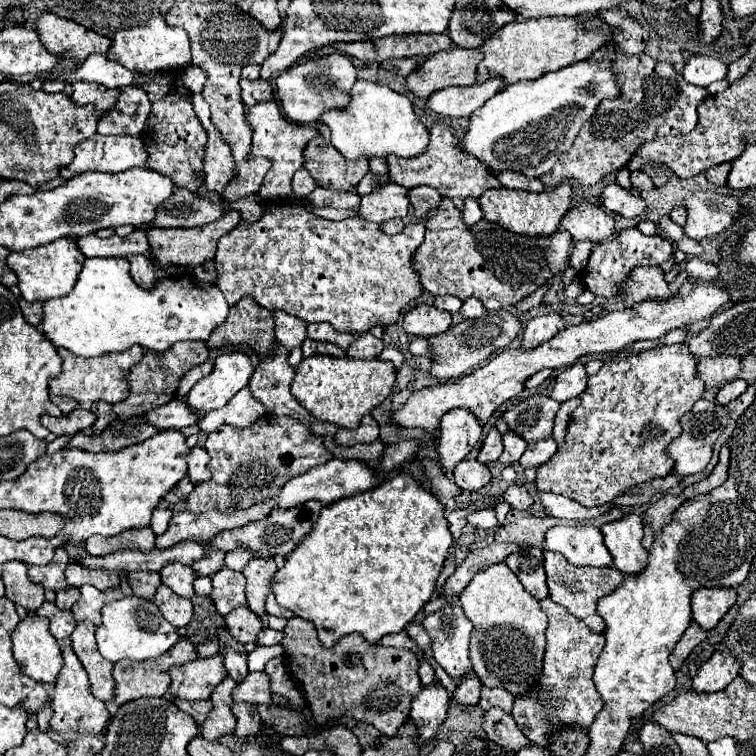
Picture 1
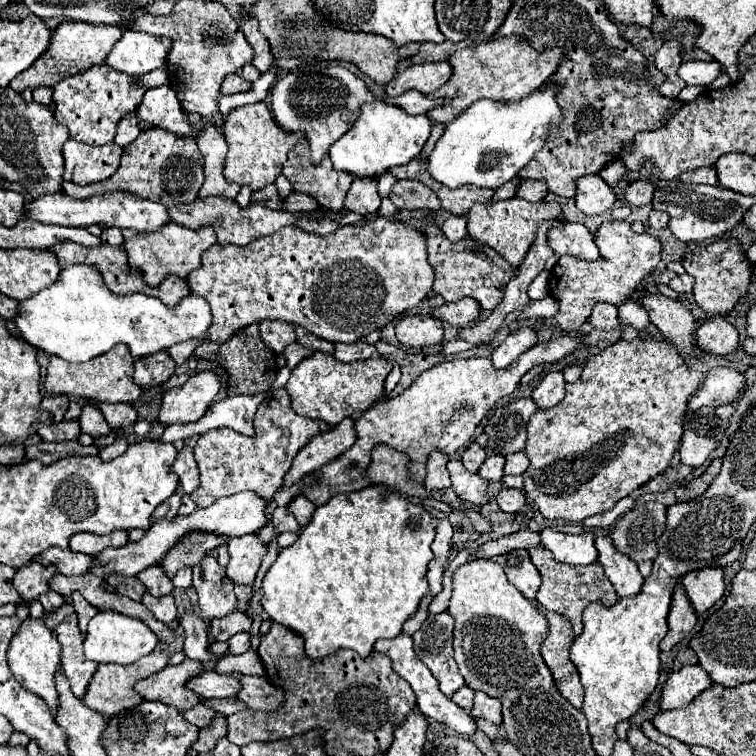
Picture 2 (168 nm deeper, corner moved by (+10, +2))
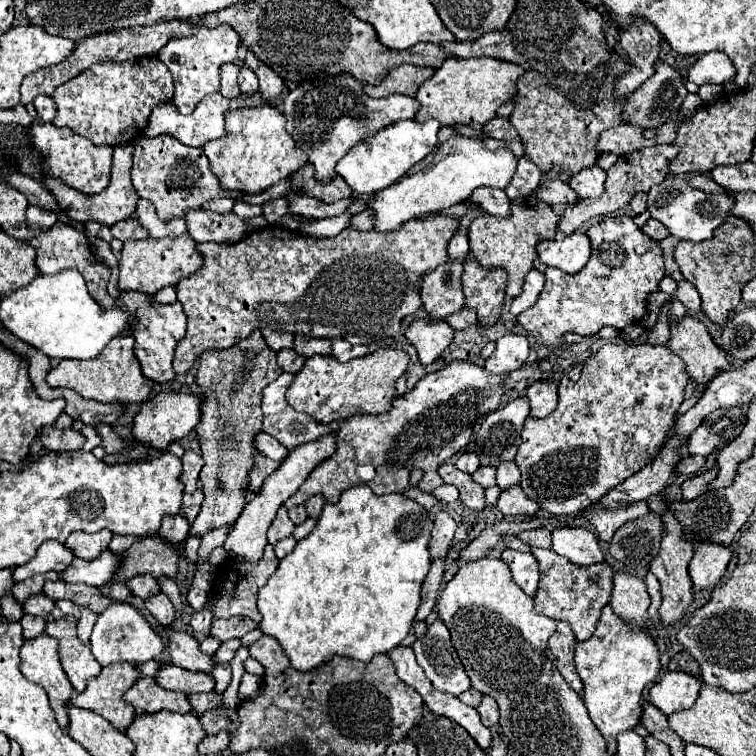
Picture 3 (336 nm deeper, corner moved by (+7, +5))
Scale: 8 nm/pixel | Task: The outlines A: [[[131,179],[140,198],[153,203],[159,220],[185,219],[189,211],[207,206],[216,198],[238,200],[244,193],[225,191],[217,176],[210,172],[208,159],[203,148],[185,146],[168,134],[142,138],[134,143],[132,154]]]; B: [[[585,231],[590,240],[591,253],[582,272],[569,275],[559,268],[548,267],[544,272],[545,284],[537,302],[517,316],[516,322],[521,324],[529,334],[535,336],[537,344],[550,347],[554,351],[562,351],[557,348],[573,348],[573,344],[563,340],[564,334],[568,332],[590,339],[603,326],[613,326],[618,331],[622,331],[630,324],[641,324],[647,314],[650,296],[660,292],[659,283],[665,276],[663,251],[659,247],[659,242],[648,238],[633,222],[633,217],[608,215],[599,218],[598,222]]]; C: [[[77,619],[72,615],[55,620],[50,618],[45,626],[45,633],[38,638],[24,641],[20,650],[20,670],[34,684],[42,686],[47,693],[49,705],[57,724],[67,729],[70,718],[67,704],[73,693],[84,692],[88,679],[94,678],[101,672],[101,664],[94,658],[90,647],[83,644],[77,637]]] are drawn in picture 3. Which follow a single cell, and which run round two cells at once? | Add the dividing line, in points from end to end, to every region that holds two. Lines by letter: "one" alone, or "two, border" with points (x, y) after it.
A: one
B: one
C: two, border (44, 633), (57, 641), (57, 655), (60, 665), (74, 692)

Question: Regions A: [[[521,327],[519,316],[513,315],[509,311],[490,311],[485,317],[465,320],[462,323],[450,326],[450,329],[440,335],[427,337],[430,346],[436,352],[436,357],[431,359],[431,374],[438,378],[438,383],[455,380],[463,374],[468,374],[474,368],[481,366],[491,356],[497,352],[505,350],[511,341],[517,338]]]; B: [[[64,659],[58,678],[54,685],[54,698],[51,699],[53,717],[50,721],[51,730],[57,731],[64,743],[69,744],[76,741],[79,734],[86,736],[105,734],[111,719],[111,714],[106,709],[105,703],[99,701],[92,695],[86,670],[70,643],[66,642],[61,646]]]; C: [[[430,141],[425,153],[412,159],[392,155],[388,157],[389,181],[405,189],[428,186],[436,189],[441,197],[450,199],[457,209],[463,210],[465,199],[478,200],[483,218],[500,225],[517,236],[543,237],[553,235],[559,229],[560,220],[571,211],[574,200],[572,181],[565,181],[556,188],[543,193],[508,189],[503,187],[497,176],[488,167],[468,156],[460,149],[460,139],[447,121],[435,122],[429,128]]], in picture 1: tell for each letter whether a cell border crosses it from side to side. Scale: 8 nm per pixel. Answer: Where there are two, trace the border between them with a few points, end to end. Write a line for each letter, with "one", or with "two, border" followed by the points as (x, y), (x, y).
A: one
B: one
C: two, border (502, 186), (488, 188), (476, 199)

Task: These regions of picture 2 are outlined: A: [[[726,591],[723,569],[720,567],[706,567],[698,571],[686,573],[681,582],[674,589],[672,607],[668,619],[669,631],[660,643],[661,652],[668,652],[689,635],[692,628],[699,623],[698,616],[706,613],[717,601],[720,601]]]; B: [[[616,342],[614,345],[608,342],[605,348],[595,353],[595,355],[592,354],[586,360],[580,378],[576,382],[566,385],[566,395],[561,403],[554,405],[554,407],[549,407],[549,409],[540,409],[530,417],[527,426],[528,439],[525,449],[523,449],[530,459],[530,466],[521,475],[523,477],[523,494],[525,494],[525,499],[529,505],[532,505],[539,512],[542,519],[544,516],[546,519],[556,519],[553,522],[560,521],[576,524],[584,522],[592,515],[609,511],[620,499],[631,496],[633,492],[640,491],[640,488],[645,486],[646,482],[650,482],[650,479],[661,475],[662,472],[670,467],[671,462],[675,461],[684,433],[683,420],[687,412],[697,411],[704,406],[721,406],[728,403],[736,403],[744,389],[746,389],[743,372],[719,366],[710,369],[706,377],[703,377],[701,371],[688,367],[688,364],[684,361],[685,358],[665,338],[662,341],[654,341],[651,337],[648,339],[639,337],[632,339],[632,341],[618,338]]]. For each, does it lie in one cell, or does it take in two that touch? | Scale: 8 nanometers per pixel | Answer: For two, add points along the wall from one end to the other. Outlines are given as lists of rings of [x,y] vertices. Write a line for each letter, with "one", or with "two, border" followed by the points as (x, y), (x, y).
A: two, border (680, 583), (685, 597), (697, 616)
B: two, border (704, 377), (698, 388), (688, 398), (687, 411)

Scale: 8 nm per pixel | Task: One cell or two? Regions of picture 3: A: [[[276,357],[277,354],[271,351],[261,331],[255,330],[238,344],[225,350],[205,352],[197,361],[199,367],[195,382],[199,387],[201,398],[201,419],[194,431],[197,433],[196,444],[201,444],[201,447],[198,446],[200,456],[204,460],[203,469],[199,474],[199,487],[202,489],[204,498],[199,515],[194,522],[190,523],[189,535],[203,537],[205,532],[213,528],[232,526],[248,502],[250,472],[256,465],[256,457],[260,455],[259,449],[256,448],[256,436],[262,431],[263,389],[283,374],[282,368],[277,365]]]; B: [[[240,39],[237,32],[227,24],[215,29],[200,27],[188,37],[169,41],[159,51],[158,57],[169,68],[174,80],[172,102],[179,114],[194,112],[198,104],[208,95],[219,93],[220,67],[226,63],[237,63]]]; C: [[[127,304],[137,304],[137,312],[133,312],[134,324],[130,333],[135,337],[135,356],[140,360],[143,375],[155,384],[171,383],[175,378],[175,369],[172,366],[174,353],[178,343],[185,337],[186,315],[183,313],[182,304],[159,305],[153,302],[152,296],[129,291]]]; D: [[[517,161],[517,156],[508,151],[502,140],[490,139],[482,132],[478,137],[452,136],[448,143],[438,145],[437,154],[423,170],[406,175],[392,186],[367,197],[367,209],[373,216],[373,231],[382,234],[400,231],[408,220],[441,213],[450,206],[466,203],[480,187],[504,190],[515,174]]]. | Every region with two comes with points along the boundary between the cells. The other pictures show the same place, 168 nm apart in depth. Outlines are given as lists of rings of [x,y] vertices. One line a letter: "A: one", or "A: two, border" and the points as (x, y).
A: one
B: one
C: one
D: one

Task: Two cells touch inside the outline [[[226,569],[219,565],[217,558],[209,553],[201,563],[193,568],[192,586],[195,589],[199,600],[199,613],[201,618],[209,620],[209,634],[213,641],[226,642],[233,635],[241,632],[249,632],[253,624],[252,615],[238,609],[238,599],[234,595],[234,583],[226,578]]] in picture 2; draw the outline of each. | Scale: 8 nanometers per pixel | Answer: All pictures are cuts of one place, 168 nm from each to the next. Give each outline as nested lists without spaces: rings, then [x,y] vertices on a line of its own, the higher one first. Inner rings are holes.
[[[212,553],[193,568],[192,586],[198,594],[200,616],[205,620],[239,611],[234,583],[226,578],[225,571]]]
[[[242,611],[229,613],[222,618],[211,619],[209,622],[210,639],[219,642],[229,641],[233,635],[238,633],[249,632],[253,624],[252,615]]]

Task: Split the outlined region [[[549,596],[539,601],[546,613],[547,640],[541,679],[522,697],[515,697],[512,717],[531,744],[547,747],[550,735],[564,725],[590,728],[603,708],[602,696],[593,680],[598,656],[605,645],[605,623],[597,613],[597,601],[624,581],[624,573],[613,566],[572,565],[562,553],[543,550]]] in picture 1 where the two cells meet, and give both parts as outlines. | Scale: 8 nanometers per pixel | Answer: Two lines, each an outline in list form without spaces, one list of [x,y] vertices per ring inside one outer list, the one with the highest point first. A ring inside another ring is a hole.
[[[543,550],[543,557],[550,599],[567,609],[569,613],[572,613],[580,621],[584,621],[584,624],[593,633],[603,634],[605,623],[597,613],[597,601],[622,585],[625,578],[624,573],[620,573],[613,566],[591,567],[572,565],[562,553],[555,551]]]
[[[550,596],[539,603],[548,620],[541,679],[529,693],[515,697],[511,715],[531,744],[547,747],[554,730],[564,725],[590,728],[603,708],[602,696],[596,691],[593,675],[598,656],[605,645],[605,637],[593,633],[584,621],[554,603]]]

